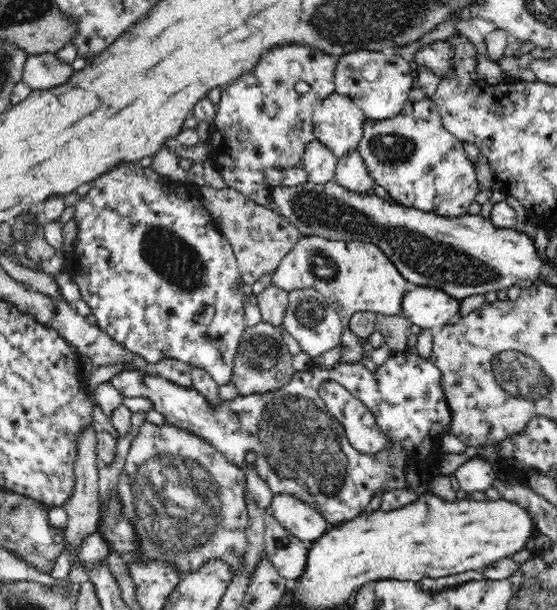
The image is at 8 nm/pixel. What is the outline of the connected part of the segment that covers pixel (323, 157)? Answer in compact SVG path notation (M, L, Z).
M315 139L307 144L301 164L309 175L308 181L325 184L334 180L337 156L326 145Z

